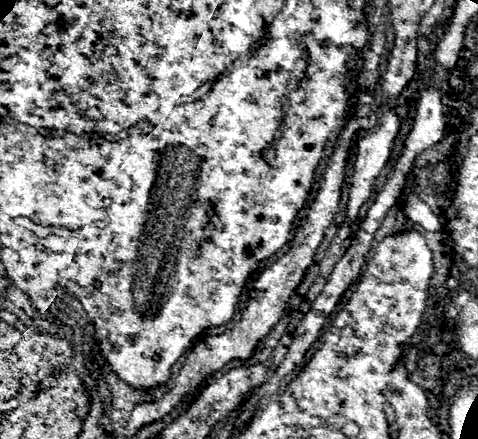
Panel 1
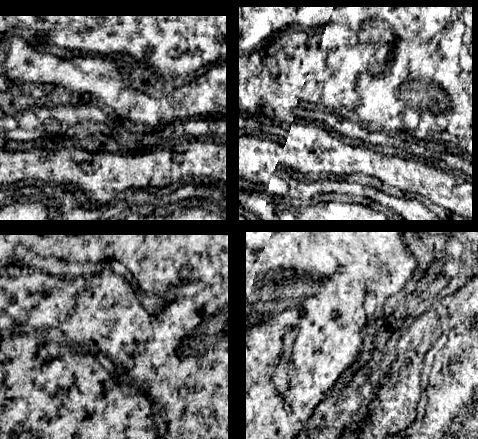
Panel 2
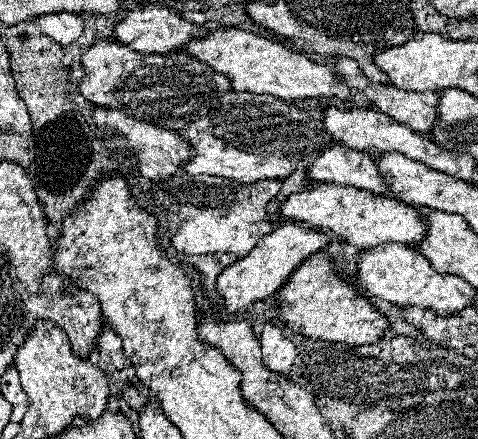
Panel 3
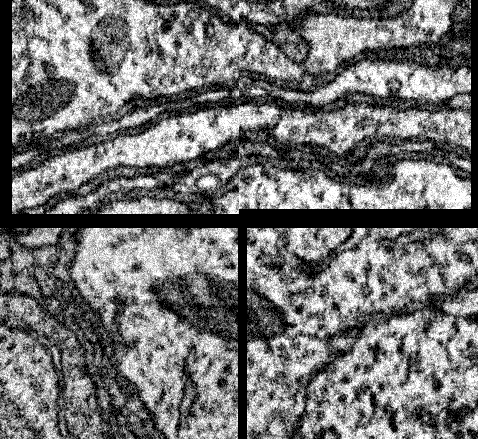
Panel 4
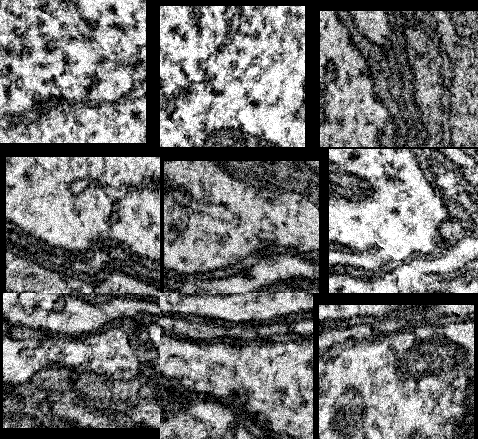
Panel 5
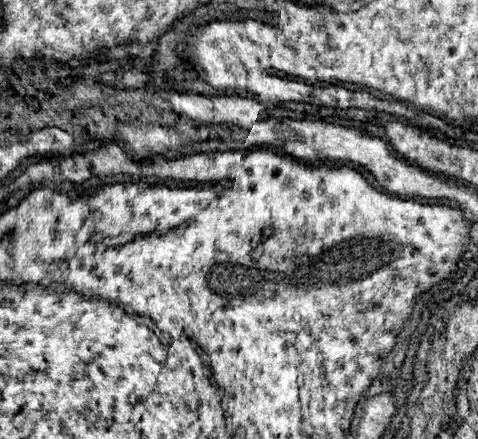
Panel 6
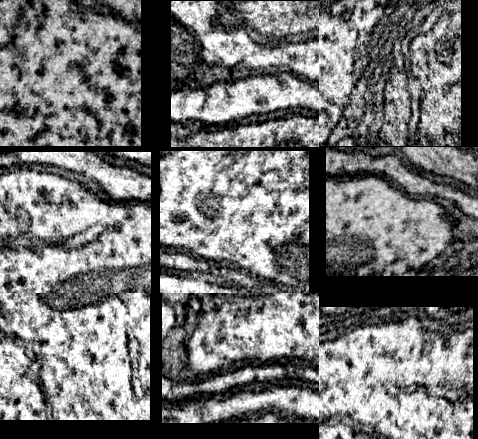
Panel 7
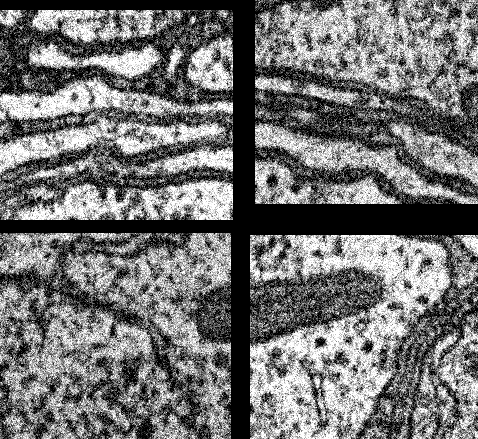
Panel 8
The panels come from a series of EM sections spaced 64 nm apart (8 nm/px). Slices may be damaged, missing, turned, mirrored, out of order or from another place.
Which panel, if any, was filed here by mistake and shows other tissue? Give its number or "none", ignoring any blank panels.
3

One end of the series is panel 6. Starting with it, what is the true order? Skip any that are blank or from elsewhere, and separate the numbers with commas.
6, 1, 8, 7, 5, 4, 2

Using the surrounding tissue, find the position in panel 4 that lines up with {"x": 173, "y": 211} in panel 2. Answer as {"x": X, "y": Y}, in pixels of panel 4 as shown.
{"x": 273, "y": 171}

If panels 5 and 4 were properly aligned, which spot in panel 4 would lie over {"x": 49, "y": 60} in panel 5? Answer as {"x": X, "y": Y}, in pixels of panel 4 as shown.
{"x": 424, "y": 348}

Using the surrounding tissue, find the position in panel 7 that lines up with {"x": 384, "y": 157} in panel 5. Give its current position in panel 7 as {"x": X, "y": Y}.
{"x": 343, "y": 23}

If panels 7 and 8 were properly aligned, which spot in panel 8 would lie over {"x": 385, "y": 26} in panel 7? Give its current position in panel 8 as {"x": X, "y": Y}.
{"x": 411, "y": 335}

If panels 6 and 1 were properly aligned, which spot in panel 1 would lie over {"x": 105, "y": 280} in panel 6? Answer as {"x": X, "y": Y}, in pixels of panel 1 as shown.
{"x": 258, "y": 76}

